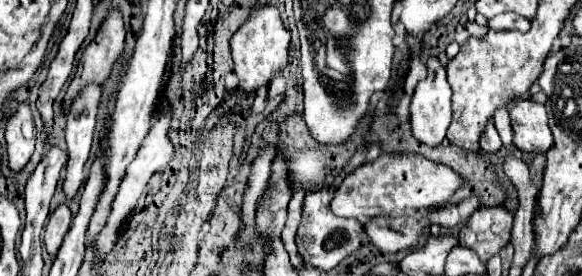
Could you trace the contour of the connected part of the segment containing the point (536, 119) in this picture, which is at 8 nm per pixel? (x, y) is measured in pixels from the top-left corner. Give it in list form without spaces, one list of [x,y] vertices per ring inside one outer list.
[[[529,97],[519,99],[511,111],[511,127],[515,131],[515,147],[539,155],[547,153],[553,147],[553,135],[547,125],[547,111],[543,105],[533,103]]]

